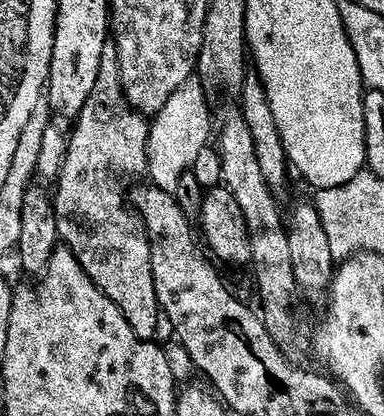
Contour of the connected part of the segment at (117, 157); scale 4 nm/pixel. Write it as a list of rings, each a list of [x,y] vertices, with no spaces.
[[[109,45],[101,57],[97,82],[85,109],[74,120],[75,132],[67,140],[67,155],[59,172],[59,192],[54,192],[57,233],[77,257],[83,272],[125,313],[129,329],[139,339],[156,338],[161,312],[157,285],[153,281],[151,242],[145,221],[123,196],[122,179],[147,175],[147,142],[151,128],[148,120],[129,105],[121,85],[118,51]]]

